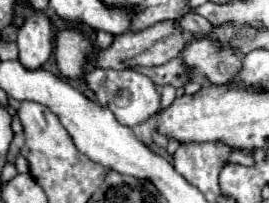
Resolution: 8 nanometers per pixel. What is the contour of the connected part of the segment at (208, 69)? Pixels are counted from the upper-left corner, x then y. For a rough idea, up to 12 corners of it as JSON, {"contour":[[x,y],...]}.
{"contour":[[198,39],[182,51],[186,67],[226,83],[242,55]]}

